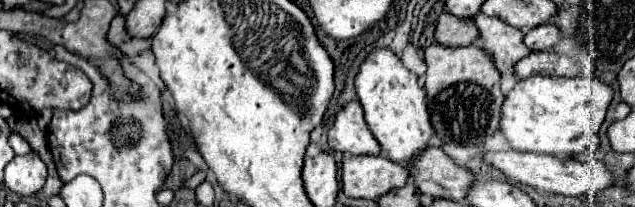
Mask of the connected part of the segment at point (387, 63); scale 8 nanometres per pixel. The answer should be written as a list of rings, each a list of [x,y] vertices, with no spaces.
[[[374,48],[362,62],[354,78],[354,86],[370,132],[380,142],[380,146],[388,150],[388,158],[392,162],[406,166],[406,162],[416,152],[426,148],[434,136],[426,110],[426,92],[422,86],[418,86],[416,74],[404,68],[402,60],[390,48]]]

